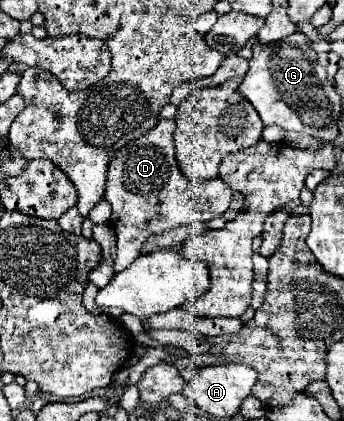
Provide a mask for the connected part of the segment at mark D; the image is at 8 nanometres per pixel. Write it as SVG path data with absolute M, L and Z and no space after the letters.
M160 118L156 128L146 136L126 144L108 166L106 200L112 206L110 226L118 236L114 270L122 272L132 264L142 250L142 244L152 234L162 234L182 224L208 222L222 216L232 200L232 190L220 178L208 182L192 182L184 176L174 158L174 120Z

